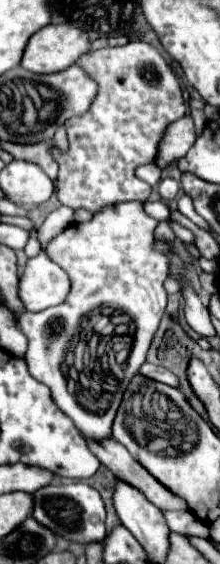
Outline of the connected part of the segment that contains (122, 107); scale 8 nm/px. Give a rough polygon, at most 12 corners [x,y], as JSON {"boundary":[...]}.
{"boundary":[[141,41],[87,51],[97,83],[65,123],[57,199],[99,213],[147,201],[135,169],[187,113]]}

